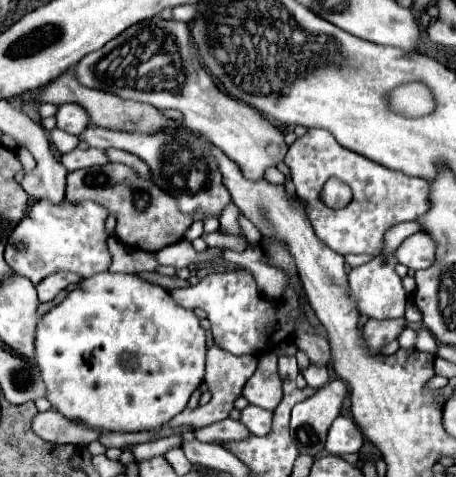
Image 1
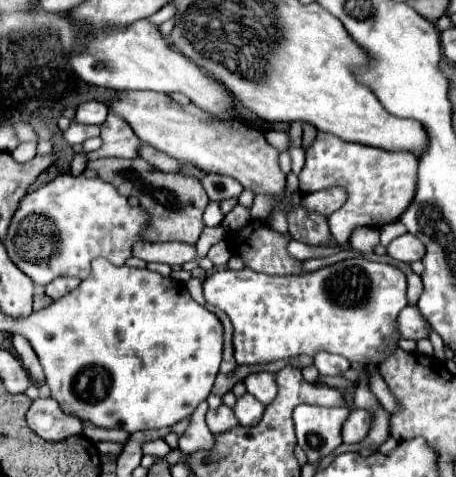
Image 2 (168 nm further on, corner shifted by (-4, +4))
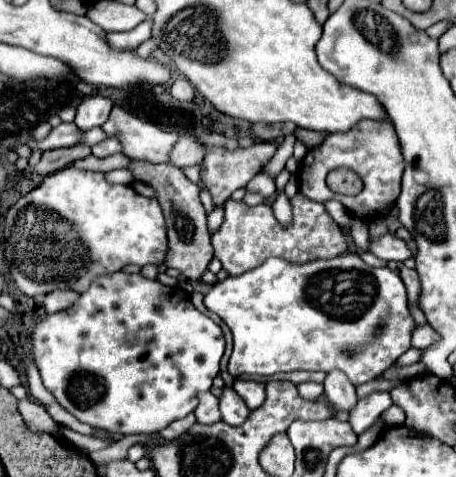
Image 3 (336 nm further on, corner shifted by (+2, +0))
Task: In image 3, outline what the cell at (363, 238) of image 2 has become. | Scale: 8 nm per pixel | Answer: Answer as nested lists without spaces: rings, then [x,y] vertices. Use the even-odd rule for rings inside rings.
[[[330,200],[330,202],[326,202],[324,204],[326,206],[326,210],[330,212],[330,216],[346,230],[346,232],[350,232],[352,230],[352,216],[348,214],[348,210],[340,204],[340,202],[334,202],[334,200]]]

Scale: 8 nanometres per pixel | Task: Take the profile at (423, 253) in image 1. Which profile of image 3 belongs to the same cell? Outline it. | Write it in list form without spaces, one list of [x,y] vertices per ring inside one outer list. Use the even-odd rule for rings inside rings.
[[[384,234],[376,240],[370,242],[370,252],[386,262],[394,260],[394,262],[404,262],[406,258],[412,258],[412,250],[408,248],[408,244],[392,234]]]

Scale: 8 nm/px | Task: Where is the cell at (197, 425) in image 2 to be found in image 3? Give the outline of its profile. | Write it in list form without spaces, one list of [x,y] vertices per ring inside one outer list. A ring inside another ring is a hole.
[[[188,414],[186,418],[172,422],[166,430],[162,430],[162,432],[160,432],[160,436],[162,436],[164,440],[172,442],[172,440],[180,438],[182,434],[186,434],[186,430],[190,430],[190,426],[194,426],[194,424],[196,424],[196,416],[194,416],[194,414]]]

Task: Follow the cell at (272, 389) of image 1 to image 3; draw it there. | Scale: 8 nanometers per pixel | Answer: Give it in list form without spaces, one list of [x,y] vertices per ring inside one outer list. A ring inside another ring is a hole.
[[[234,380],[234,390],[242,396],[242,400],[246,402],[250,410],[256,410],[258,406],[262,406],[264,396],[266,396],[264,394],[266,384],[256,382],[256,380]]]

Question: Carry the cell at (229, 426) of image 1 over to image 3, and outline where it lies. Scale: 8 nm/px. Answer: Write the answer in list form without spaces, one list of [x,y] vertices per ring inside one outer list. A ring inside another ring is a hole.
[[[206,392],[206,394],[200,394],[200,404],[198,408],[194,410],[196,418],[200,424],[214,424],[214,422],[220,422],[222,420],[222,414],[218,410],[218,398],[212,394],[212,392]]]

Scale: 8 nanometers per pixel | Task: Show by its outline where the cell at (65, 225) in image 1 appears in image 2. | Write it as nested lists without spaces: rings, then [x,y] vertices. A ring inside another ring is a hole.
[[[58,174],[46,186],[28,192],[18,210],[14,212],[10,230],[4,238],[4,246],[12,262],[32,278],[34,284],[46,286],[58,276],[74,276],[74,278],[88,278],[92,274],[90,262],[94,258],[106,258],[116,266],[122,266],[132,256],[132,246],[142,242],[142,232],[148,226],[148,214],[142,206],[130,206],[128,198],[122,196],[112,184],[100,178],[86,178],[86,176],[72,176],[72,174]]]

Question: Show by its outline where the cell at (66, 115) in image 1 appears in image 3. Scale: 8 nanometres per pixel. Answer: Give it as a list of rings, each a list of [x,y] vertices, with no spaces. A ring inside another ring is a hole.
[[[90,96],[76,108],[74,124],[82,132],[96,128],[96,126],[102,126],[106,122],[110,110],[112,110],[112,100],[102,98],[102,96]]]

